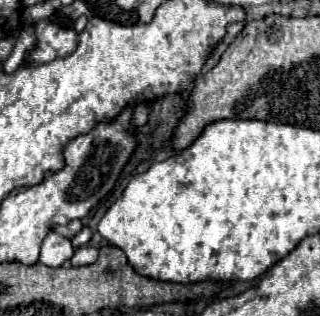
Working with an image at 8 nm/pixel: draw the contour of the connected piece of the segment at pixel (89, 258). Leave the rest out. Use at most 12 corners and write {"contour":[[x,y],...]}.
{"contour":[[80,246],[72,256],[72,264],[92,264],[98,250]]}

